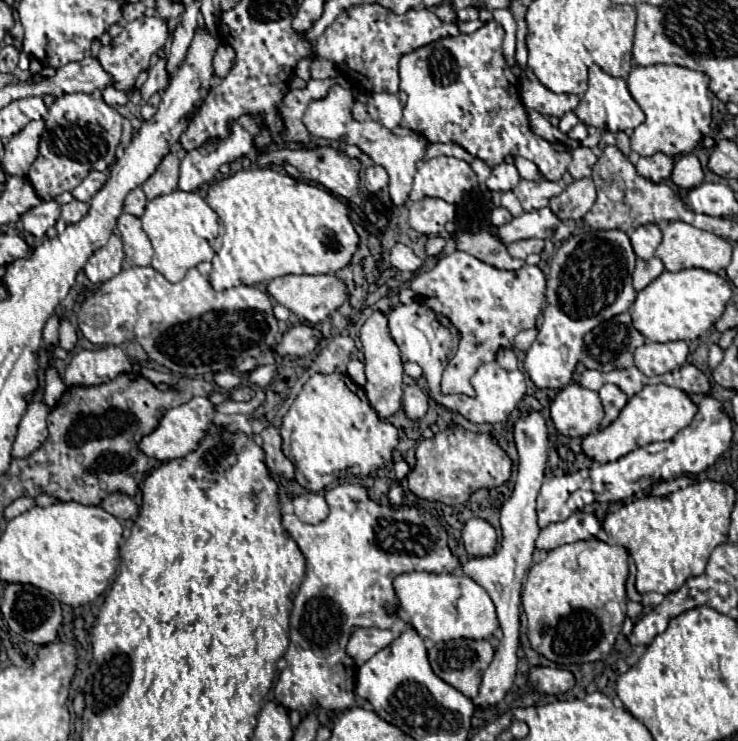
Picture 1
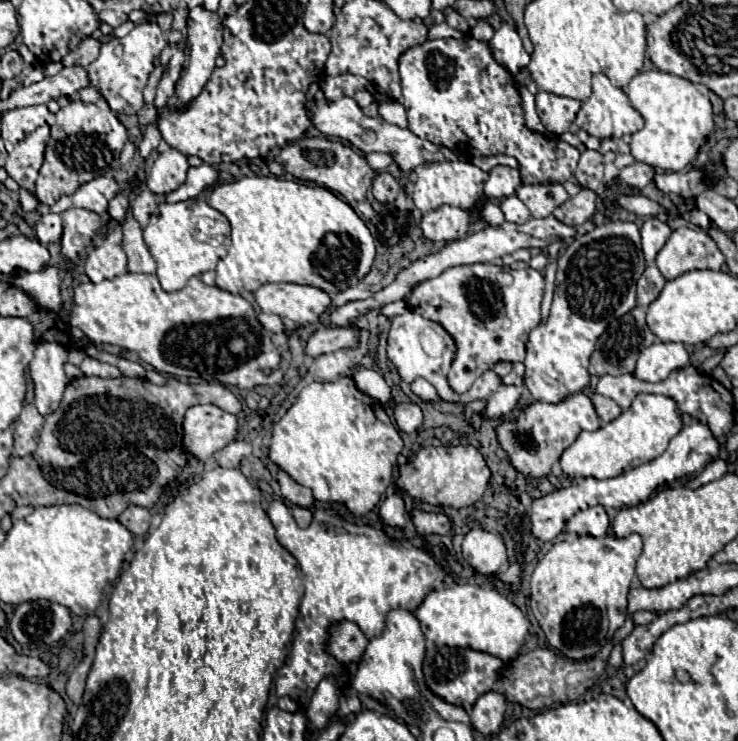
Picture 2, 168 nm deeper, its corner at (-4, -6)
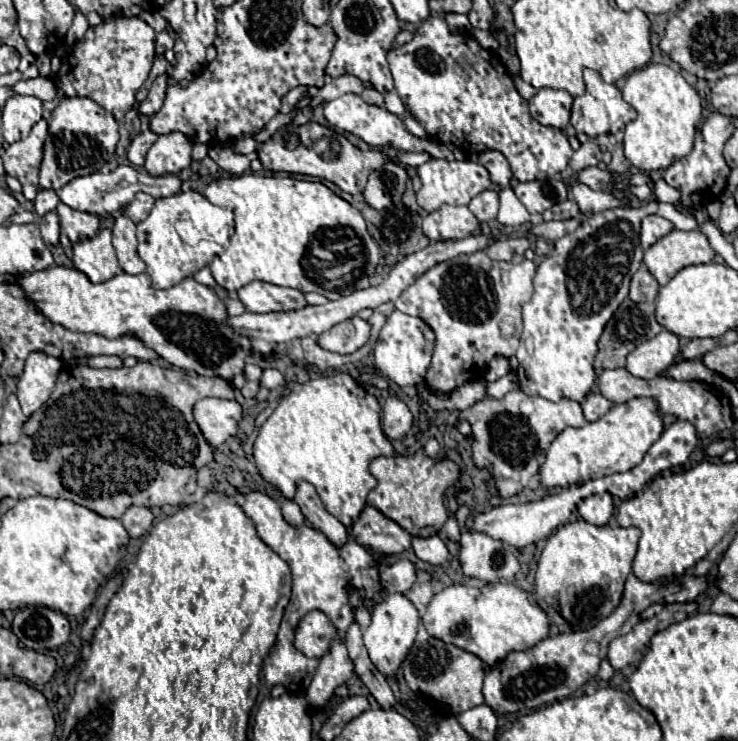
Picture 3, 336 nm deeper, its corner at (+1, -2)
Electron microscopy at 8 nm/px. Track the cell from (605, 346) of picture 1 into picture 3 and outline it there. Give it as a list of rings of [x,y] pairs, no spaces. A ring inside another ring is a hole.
[[[629,298],[621,302],[613,318],[607,322],[605,332],[599,340],[599,354],[595,358],[595,368],[605,370],[605,368],[623,368],[627,354],[641,342],[657,336],[663,330],[663,326],[655,320],[655,304],[635,304]]]

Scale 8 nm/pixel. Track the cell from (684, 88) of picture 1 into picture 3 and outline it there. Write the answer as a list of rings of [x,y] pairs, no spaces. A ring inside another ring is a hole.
[[[647,64],[625,78],[623,98],[637,110],[637,118],[625,126],[625,158],[641,172],[665,170],[693,148],[693,136],[701,118],[701,98],[687,80],[665,64]]]

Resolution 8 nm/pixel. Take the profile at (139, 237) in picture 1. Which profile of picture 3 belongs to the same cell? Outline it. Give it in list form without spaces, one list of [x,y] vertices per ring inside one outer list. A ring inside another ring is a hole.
[[[119,214],[113,222],[113,248],[117,252],[119,266],[127,274],[141,274],[145,272],[145,262],[137,254],[137,238],[135,238],[135,224],[125,216]]]

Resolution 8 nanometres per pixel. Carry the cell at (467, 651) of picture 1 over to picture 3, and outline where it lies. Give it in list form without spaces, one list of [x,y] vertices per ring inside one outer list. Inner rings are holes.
[[[429,638],[425,642],[415,642],[413,648],[409,650],[407,658],[403,660],[401,668],[403,668],[407,686],[415,694],[433,698],[433,700],[449,706],[449,710],[453,714],[461,714],[469,708],[483,704],[481,686],[483,686],[487,664],[483,660],[479,660],[475,654],[469,654],[453,644],[445,644],[437,638]]]

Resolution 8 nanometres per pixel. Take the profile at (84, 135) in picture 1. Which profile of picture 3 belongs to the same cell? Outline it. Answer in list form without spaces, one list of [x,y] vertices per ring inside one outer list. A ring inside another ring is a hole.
[[[63,98],[53,110],[49,122],[49,136],[45,142],[45,156],[41,162],[39,188],[59,190],[77,176],[99,172],[99,168],[115,154],[119,140],[119,125],[113,114],[101,108],[91,98]]]

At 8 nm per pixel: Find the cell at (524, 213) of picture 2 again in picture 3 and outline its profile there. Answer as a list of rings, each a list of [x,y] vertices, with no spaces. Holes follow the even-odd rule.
[[[507,186],[499,190],[499,216],[497,220],[503,226],[523,226],[529,222],[529,212],[527,208],[519,202],[515,192]]]

